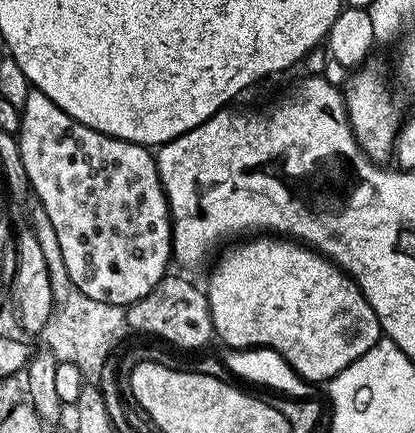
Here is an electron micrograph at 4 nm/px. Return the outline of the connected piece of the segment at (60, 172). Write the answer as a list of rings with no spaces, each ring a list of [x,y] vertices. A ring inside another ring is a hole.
[[[29,88],[26,95],[26,103],[20,109],[20,131],[18,134],[20,143],[20,158],[22,167],[26,167],[28,184],[31,192],[39,199],[46,209],[47,218],[50,219],[51,226],[58,237],[58,247],[62,251],[62,260],[66,265],[66,272],[72,280],[72,288],[82,295],[90,295],[90,299],[98,299],[98,303],[110,303],[111,305],[123,305],[125,307],[139,301],[143,296],[154,291],[156,285],[169,272],[168,261],[173,260],[172,256],[172,214],[168,211],[168,196],[164,194],[164,188],[158,175],[156,158],[151,148],[143,145],[135,145],[133,141],[123,141],[117,137],[111,137],[105,133],[100,133],[97,129],[86,127],[78,123],[58,103],[54,103],[42,91]]]

